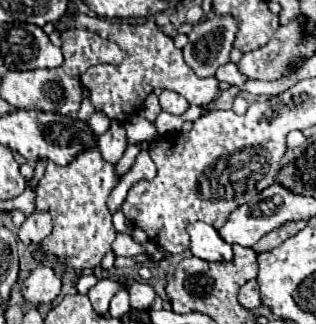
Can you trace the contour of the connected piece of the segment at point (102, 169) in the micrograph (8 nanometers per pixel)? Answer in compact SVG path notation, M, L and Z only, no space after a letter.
M97 148L79 154L69 166L49 162L35 188L37 210L47 210L53 216L53 232L41 242L43 252L65 260L65 264L75 270L99 266L103 256L111 252L117 234L111 222L111 212L105 204L117 182L119 178L113 172L113 164L107 164Z

